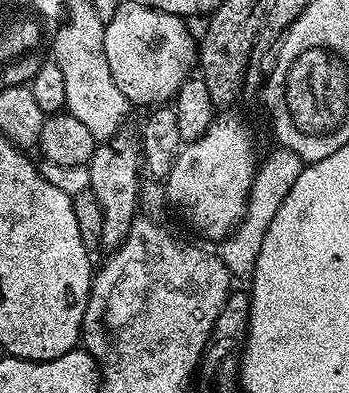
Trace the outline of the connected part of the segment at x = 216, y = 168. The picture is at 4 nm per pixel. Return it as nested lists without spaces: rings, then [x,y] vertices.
[[[230,115],[215,116],[214,121],[200,135],[200,139],[189,142],[178,154],[176,163],[170,174],[164,179],[164,197],[170,201],[186,216],[186,221],[198,233],[211,237],[214,243],[229,238],[242,222],[242,216],[246,213],[246,204],[250,198],[250,188],[254,182],[256,172],[256,159],[254,161],[254,141],[250,138],[248,130],[242,126],[238,117],[226,117]]]

